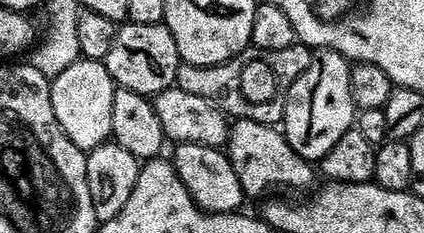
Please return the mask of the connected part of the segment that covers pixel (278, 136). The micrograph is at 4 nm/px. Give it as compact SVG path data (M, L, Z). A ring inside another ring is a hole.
M246 118L236 119L229 127L227 153L233 162L235 176L239 176L239 184L243 188L246 199L253 200L253 198L261 197L264 199L274 192L285 192L281 190L305 190L313 182L314 163L308 162L303 156L299 156L299 152L295 152L295 148L291 148L291 144L285 139L284 133L276 125L259 124L255 120L247 120Z

